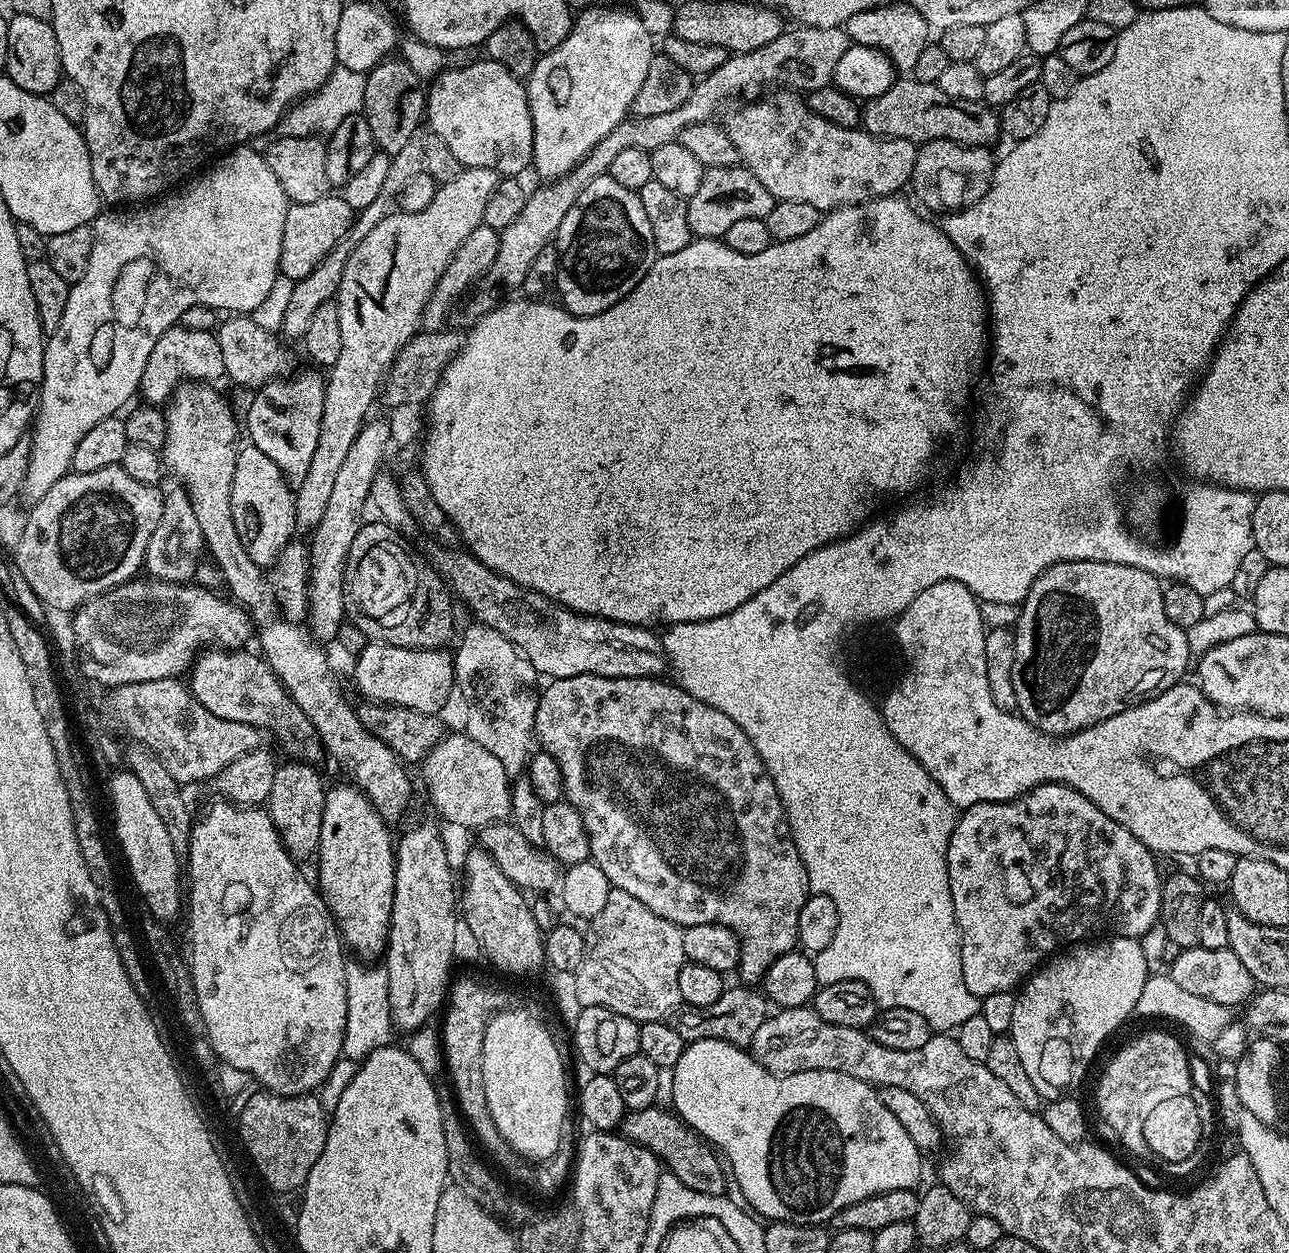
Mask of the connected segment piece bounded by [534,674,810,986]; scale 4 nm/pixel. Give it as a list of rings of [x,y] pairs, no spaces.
[[[582,674],[574,678],[552,680],[549,688],[540,693],[538,710],[536,711],[535,739],[539,747],[549,752],[558,762],[558,770],[562,770],[564,783],[563,799],[578,810],[588,835],[588,850],[591,859],[606,874],[613,888],[624,890],[638,898],[644,906],[648,906],[654,914],[686,929],[699,924],[717,924],[726,926],[740,940],[740,967],[738,976],[748,986],[756,986],[763,981],[766,970],[782,958],[782,954],[793,951],[799,938],[799,915],[803,904],[807,902],[810,889],[808,875],[804,869],[802,858],[796,849],[792,837],[792,827],[784,816],[784,807],[780,801],[778,790],[750,738],[722,710],[702,702],[691,696],[686,689],[675,682],[664,678],[639,676],[638,678],[606,678],[594,674]]]

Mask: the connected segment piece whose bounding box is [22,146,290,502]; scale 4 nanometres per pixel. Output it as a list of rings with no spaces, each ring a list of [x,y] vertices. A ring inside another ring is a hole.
[[[252,146],[233,147],[227,154],[221,155],[207,170],[201,171],[195,178],[189,179],[183,186],[177,187],[175,192],[176,196],[164,194],[151,202],[144,202],[139,206],[129,207],[127,210],[101,211],[90,225],[94,238],[94,246],[90,250],[90,266],[86,266],[86,274],[82,274],[82,278],[78,278],[78,282],[69,287],[66,311],[58,322],[58,330],[50,333],[44,346],[40,398],[34,413],[34,423],[30,428],[32,442],[30,466],[26,470],[22,489],[23,495],[29,496],[29,501],[41,500],[46,494],[46,490],[50,490],[50,486],[54,486],[54,482],[58,482],[68,475],[74,458],[74,450],[78,446],[78,442],[82,442],[82,437],[93,426],[98,426],[98,422],[102,422],[102,418],[117,415],[121,411],[119,408],[132,395],[135,397],[139,393],[142,370],[146,370],[146,358],[150,358],[150,350],[154,350],[154,342],[158,342],[158,338],[162,338],[162,334],[166,334],[166,330],[177,327],[182,314],[186,314],[186,310],[190,310],[190,306],[206,306],[224,314],[250,314],[255,308],[262,306],[262,302],[266,300],[266,294],[270,294],[277,276],[280,275],[282,226],[286,226],[286,210],[290,201],[282,190],[278,178],[274,178],[270,166],[266,166],[263,155],[259,151],[255,152]]]

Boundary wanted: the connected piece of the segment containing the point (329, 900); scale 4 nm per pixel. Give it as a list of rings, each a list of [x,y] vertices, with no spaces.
[[[343,782],[344,784],[336,784],[327,789],[324,794],[325,806],[322,810],[322,828],[321,838],[318,849],[318,859],[320,858],[320,880],[318,879],[318,891],[324,898],[328,911],[332,913],[332,919],[336,922],[336,928],[340,931],[341,941],[349,949],[352,948],[357,952],[355,954],[361,961],[372,962],[377,958],[383,957],[388,943],[388,928],[392,925],[392,907],[394,906],[394,882],[396,881],[396,858],[394,855],[394,836],[388,833],[389,825],[378,814],[378,810],[368,800],[365,792],[361,792],[355,784],[351,782]]]

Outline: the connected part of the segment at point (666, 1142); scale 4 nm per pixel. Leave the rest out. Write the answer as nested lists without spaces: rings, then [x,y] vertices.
[[[653,1106],[646,1110],[634,1110],[633,1112],[625,1111],[619,1131],[628,1139],[633,1140],[635,1144],[651,1150],[657,1158],[663,1161],[667,1171],[676,1175],[678,1182],[682,1182],[682,1186],[690,1186],[690,1190],[698,1190],[698,1194],[725,1195],[726,1168],[717,1149],[713,1148],[703,1136],[692,1131],[679,1116],[673,1114],[667,1107],[666,1109],[660,1107]]]

